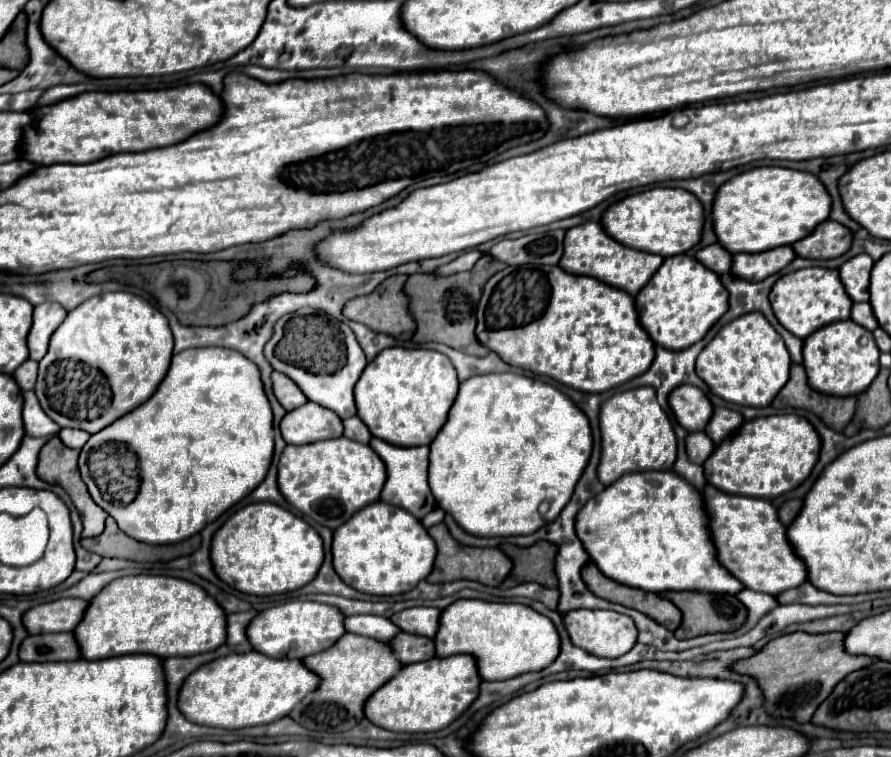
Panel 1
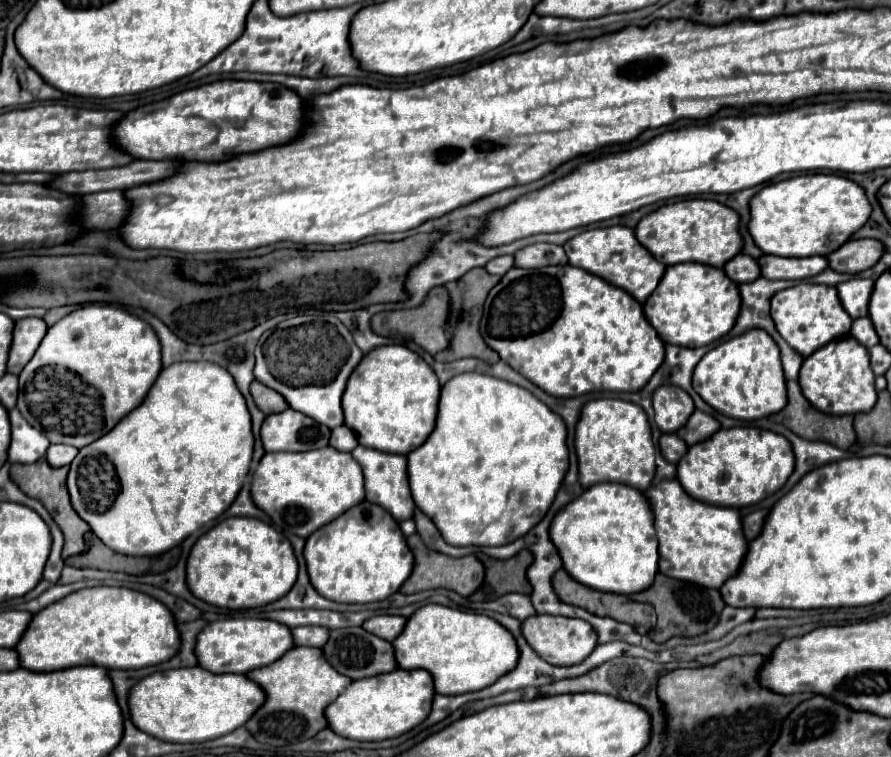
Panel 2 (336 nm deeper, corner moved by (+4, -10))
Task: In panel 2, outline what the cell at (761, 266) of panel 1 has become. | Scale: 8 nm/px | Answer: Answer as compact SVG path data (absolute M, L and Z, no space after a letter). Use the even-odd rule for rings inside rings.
M764 254L758 258L758 266L762 276L768 280L804 280L820 274L828 266L828 260L824 256L782 258Z

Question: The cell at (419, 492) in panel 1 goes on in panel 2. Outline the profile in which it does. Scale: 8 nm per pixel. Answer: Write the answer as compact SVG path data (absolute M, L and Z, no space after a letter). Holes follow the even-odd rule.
M356 446L352 456L362 466L362 472L364 472L366 500L372 502L372 504L380 504L398 522L412 518L416 504L412 500L410 486L408 486L408 462L406 462L406 456L394 456L394 454L372 450L372 448L366 448L366 446Z

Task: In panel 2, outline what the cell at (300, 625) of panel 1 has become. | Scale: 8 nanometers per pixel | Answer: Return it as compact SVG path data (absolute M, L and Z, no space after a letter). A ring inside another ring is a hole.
M230 618L210 622L196 640L196 656L202 668L214 674L234 672L248 674L260 666L268 666L292 650L292 630L280 622L264 618Z

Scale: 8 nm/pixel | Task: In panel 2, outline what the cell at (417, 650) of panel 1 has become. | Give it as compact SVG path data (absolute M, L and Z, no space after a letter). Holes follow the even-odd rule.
M338 628L330 630L330 640L322 648L326 660L344 676L350 676L352 680L368 678L368 676L378 676L384 672L392 672L398 668L396 656L394 656L394 646L388 640L380 640L378 636L372 636L370 632L364 632L364 628Z

